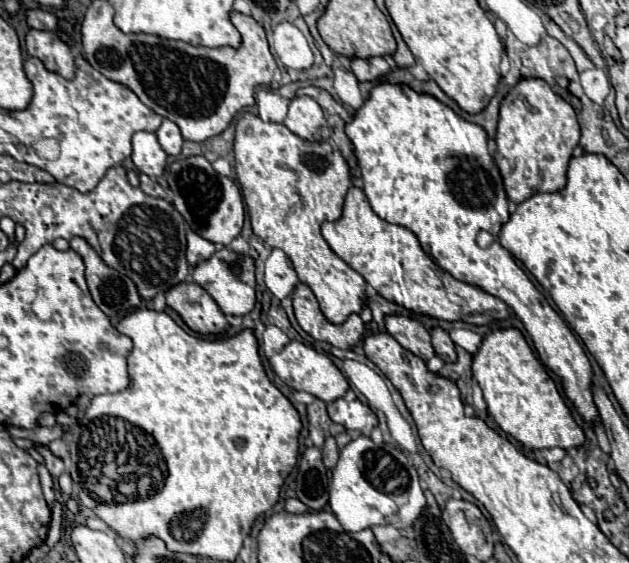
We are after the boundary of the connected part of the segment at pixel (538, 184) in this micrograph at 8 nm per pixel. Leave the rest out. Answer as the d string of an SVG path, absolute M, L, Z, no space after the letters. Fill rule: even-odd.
M519 80L519 84L505 96L501 102L501 114L499 114L499 126L497 126L497 154L495 164L501 172L503 186L507 192L507 198L515 204L531 198L539 192L559 192L565 188L567 182L567 166L573 156L575 146L579 144L579 124L575 110L569 102L559 98L543 80Z

